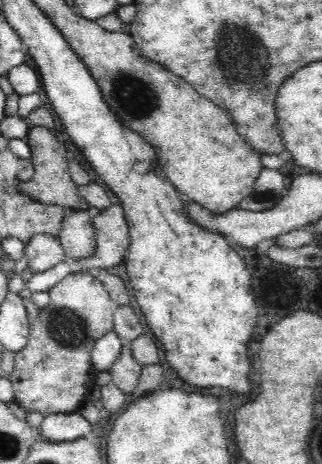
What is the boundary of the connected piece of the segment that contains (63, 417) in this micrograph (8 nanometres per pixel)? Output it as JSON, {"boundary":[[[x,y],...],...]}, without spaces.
{"boundary":[[[58,413],[45,416],[41,422],[41,437],[54,442],[74,440],[74,438],[90,437],[91,424],[79,413]]]}

